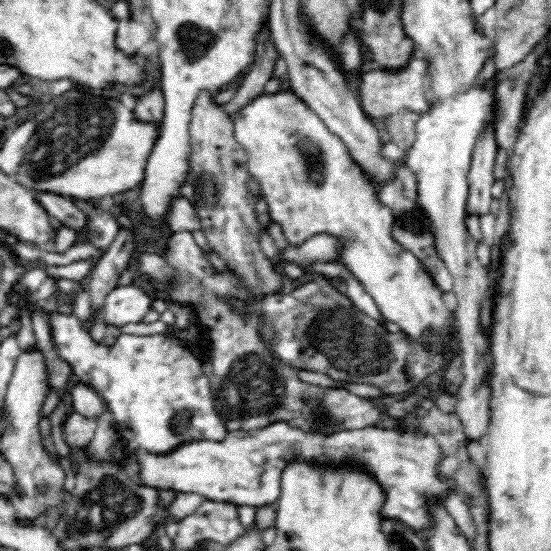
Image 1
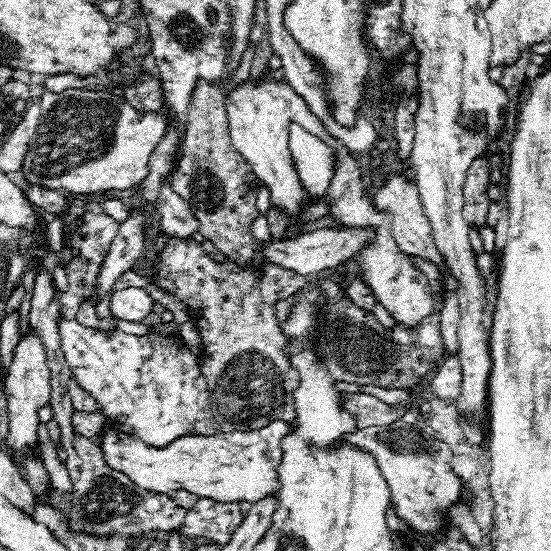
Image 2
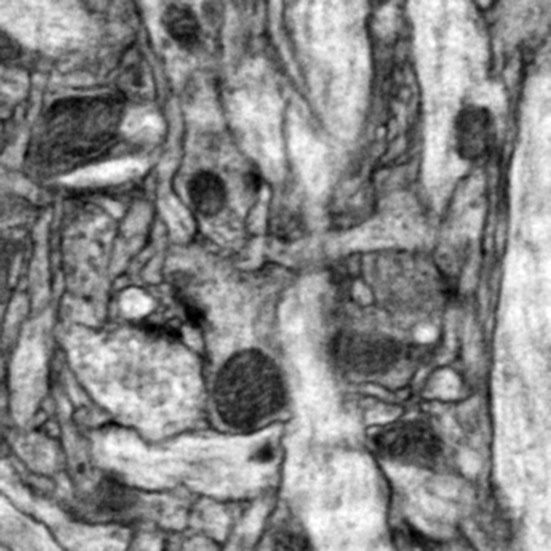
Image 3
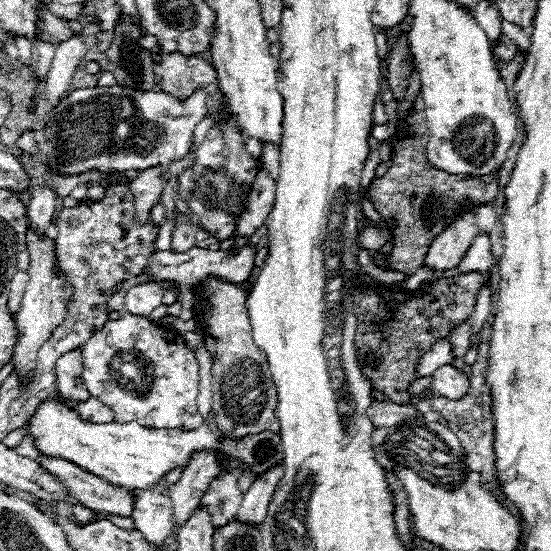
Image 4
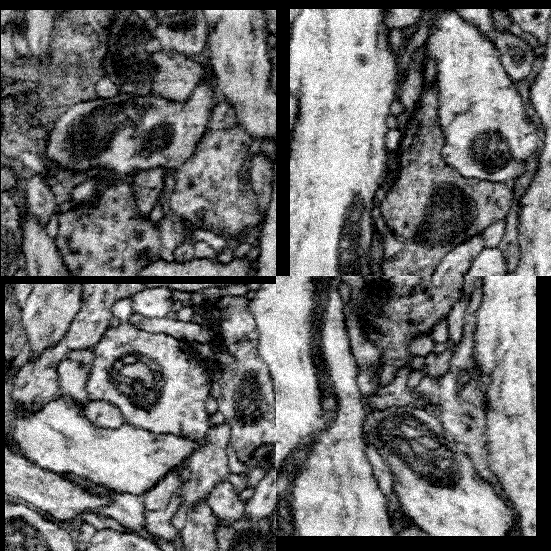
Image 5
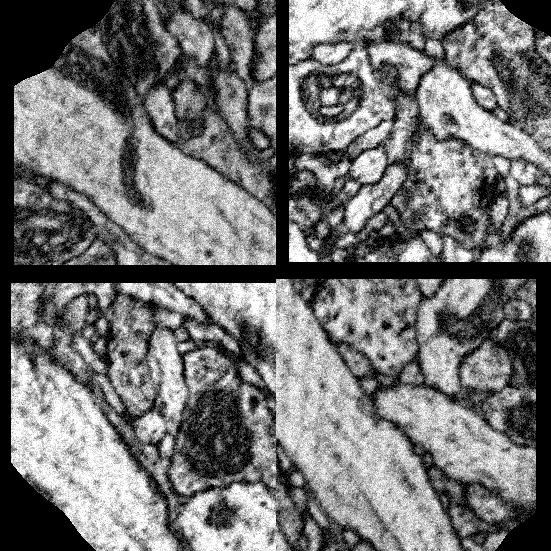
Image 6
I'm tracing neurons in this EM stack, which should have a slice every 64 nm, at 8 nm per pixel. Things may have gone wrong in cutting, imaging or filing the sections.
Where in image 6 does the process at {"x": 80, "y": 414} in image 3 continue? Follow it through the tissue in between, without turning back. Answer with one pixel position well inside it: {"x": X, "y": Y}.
{"x": 327, "y": 55}

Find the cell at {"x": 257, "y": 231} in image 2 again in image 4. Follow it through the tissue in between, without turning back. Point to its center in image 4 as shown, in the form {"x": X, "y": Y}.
{"x": 262, "y": 199}

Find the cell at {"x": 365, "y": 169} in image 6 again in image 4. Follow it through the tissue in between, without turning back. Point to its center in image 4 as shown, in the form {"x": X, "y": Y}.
{"x": 142, "y": 299}

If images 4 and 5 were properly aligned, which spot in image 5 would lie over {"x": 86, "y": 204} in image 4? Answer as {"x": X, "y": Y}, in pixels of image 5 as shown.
{"x": 87, "y": 213}

